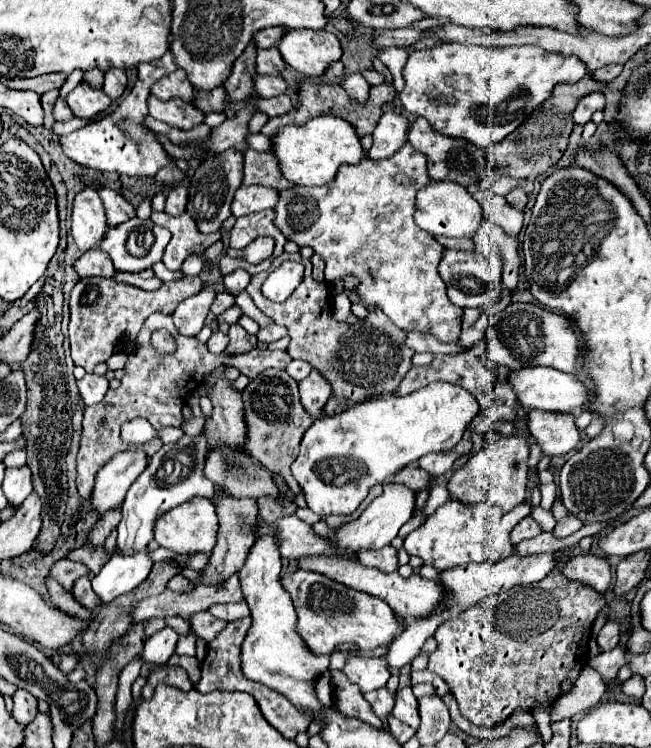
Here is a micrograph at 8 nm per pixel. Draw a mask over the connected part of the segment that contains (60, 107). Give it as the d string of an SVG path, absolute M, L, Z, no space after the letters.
M58 95L58 99L56 99L56 103L54 103L52 115L54 115L56 121L70 121L70 119L74 117L72 111L70 111L70 107L66 105L66 101L64 101L60 95Z

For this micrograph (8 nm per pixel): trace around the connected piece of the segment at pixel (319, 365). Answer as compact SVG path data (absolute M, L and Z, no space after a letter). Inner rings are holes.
M282 253L280 257L276 257L268 271L256 273L252 277L246 291L264 315L268 315L276 325L288 329L290 345L286 353L292 359L308 361L316 371L320 371L332 387L332 397L342 397L352 403L360 403L374 397L386 397L398 389L400 381L412 367L414 351L404 343L406 331L396 327L378 307L368 307L368 317L356 325L332 319L332 287L326 281L314 281L312 263L308 259L302 259L300 253ZM286 259L300 261L306 267L306 273L300 287L284 303L276 303L262 295L260 285L264 283L268 273Z

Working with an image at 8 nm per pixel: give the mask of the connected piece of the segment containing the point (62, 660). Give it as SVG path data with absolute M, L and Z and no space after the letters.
M56 653L56 655L54 655L54 661L56 661L56 667L60 667L64 673L70 673L70 671L72 671L72 669L78 665L80 657L78 657L76 653L70 653L70 655Z

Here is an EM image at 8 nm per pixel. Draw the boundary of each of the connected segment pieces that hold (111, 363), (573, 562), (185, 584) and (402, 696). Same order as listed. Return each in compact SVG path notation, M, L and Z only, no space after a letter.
M119 351L114 353L108 361L106 362L109 370L116 371L118 369L123 369L126 366L128 361L128 355L123 353L123 351Z
M592 553L586 555L574 555L566 561L562 567L562 573L568 579L576 579L582 583L588 583L592 589L606 593L612 581L612 571L610 563L604 557L596 557Z
M182 574L176 575L168 582L168 587L172 591L176 591L179 593L188 593L188 591L192 591L195 589L195 586L191 584L189 579L185 578Z
M404 687L404 689L398 689L396 691L396 705L392 709L392 715L396 719L400 719L402 723L418 729L418 723L420 723L420 715L416 715L416 697L412 695L412 689L410 687Z

